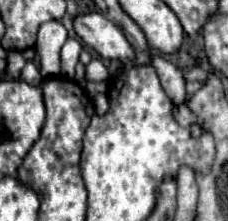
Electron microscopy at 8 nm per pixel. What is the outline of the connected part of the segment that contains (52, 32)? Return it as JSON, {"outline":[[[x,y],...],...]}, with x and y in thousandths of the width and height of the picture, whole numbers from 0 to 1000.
{"outline":[[[206,95],[171,122],[162,240],[180,258],[180,348],[215,357],[259,330],[259,231],[294,176],[294,140],[259,95]]]}

